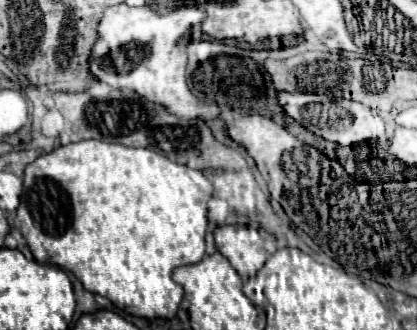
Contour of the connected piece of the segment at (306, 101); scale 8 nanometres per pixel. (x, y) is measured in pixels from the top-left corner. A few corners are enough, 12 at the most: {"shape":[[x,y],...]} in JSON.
{"shape":[[278,91],[278,103],[314,135],[354,145],[382,119],[362,103]]}

